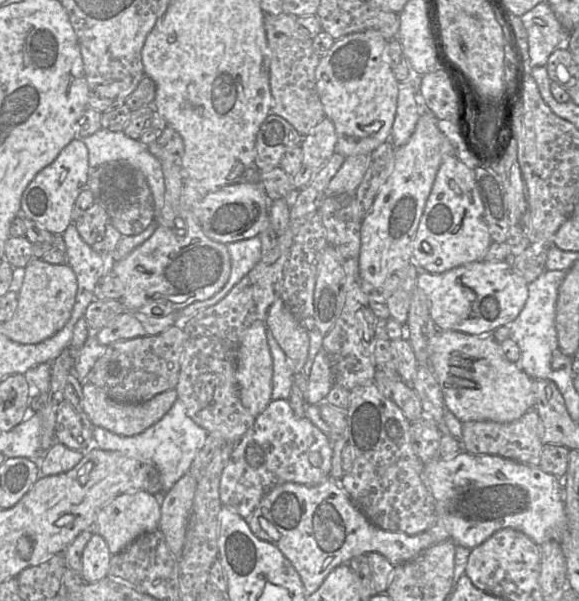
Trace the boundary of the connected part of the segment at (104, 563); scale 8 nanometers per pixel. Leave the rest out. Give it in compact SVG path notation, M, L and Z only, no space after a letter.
M95 532L82 552L81 575L86 583L107 577L112 554L105 539Z

